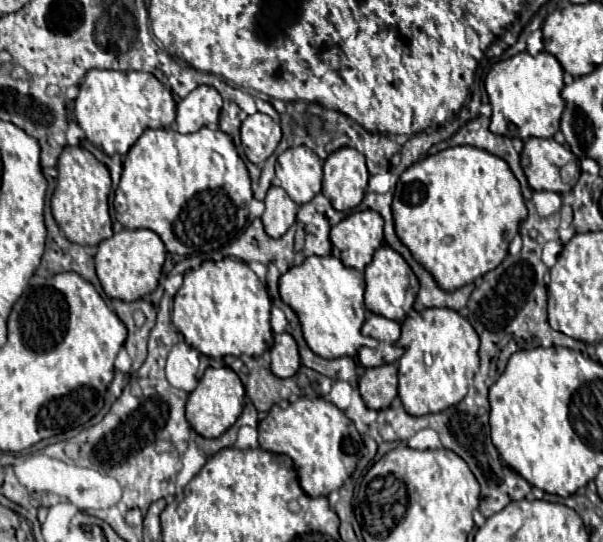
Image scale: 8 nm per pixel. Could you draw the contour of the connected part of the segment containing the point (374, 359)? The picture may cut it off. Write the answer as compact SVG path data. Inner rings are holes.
M369 313L365 319L361 333L379 341L377 349L361 347L359 363L363 367L379 367L385 363L395 363L403 355L403 347L399 347L399 323L391 321L383 315Z

